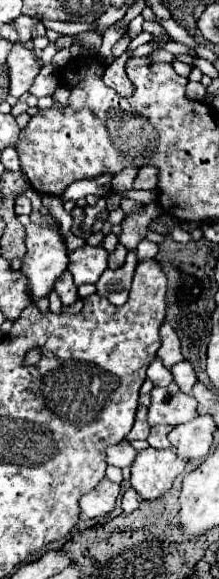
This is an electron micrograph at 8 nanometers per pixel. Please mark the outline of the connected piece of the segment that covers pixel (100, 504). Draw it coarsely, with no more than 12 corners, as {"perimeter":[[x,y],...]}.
{"perimeter":[[102,479],[80,499],[82,517],[108,515],[120,485]]}

